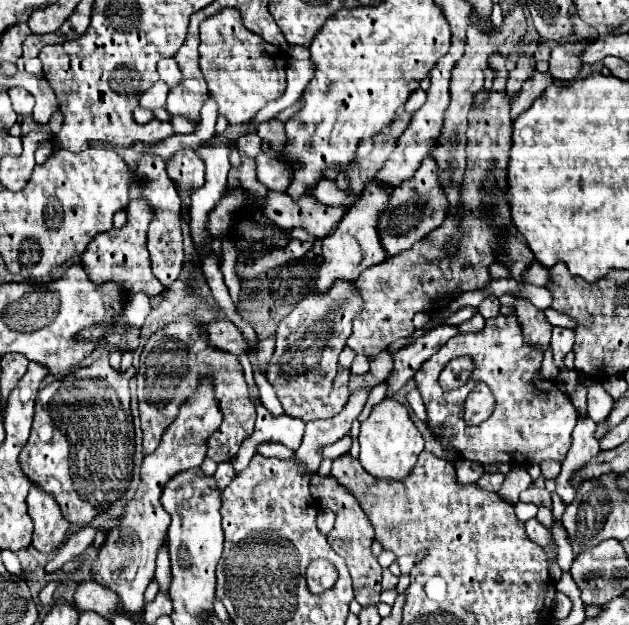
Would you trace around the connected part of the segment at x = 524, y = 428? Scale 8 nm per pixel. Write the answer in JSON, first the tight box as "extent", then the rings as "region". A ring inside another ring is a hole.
{"extent":[413,316,577,464],"region":[[[497,316],[485,322],[481,332],[461,332],[445,346],[439,348],[425,364],[415,372],[413,380],[425,402],[429,414],[429,428],[443,442],[453,444],[453,448],[467,460],[493,464],[493,462],[543,462],[557,460],[563,462],[571,446],[571,432],[577,424],[577,410],[567,396],[563,396],[557,386],[553,390],[549,384],[541,386],[539,366],[541,352],[533,352],[531,346],[521,336],[521,326],[517,316]],[[471,354],[475,360],[475,370],[469,382],[461,390],[443,392],[439,390],[437,376],[441,368],[451,360],[451,356]],[[485,382],[495,396],[495,412],[481,422],[481,426],[467,426],[465,422],[455,422],[455,414],[465,410],[465,396],[473,384]]]}

